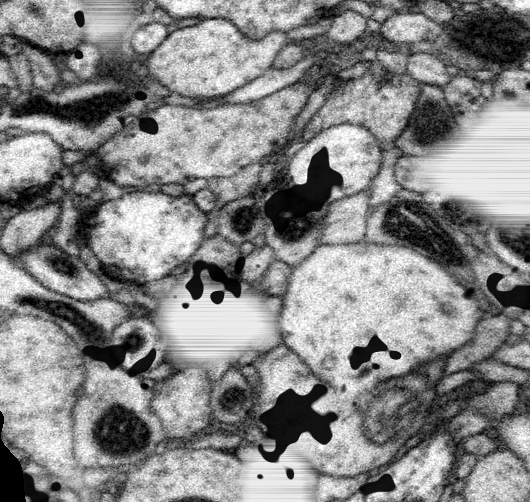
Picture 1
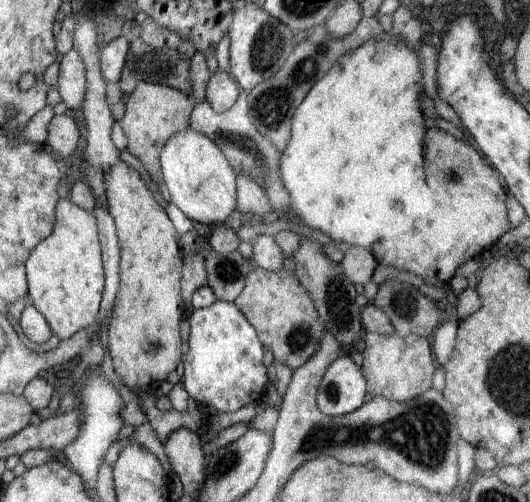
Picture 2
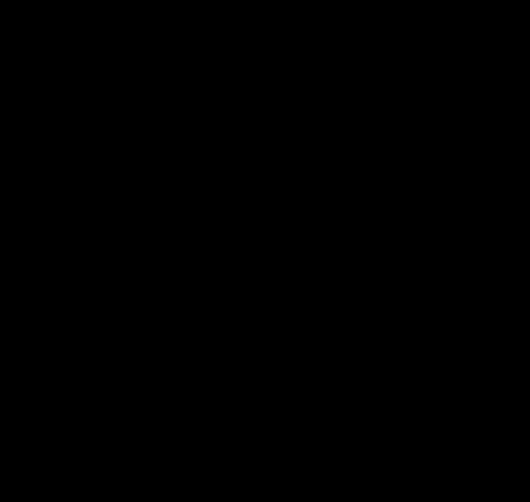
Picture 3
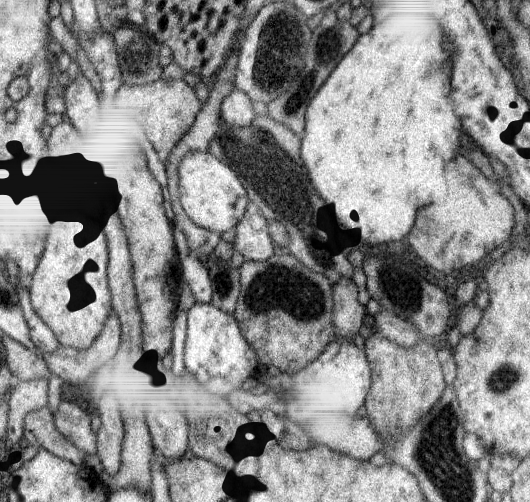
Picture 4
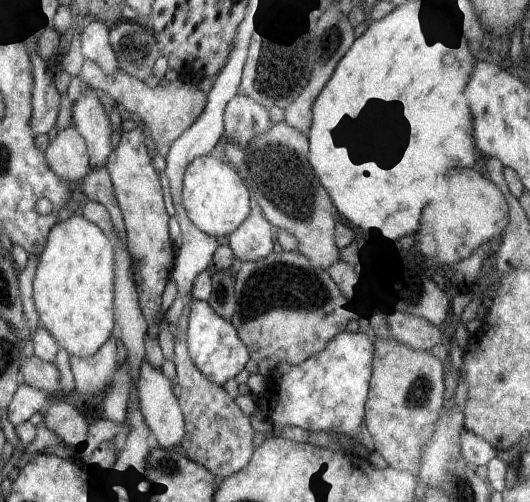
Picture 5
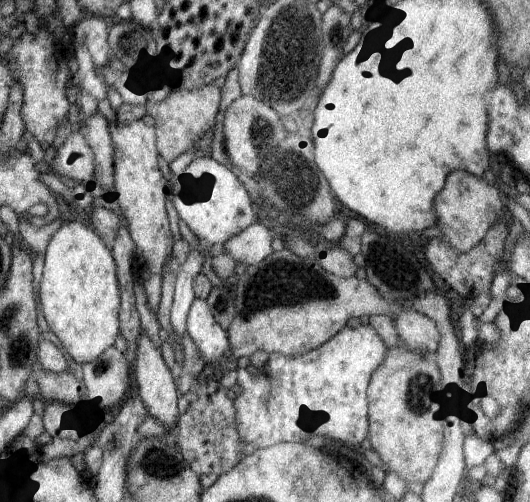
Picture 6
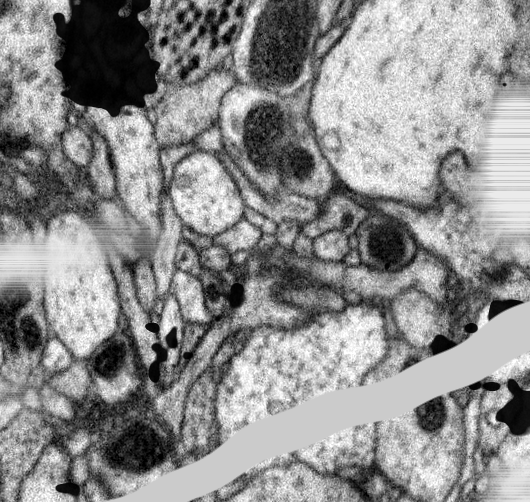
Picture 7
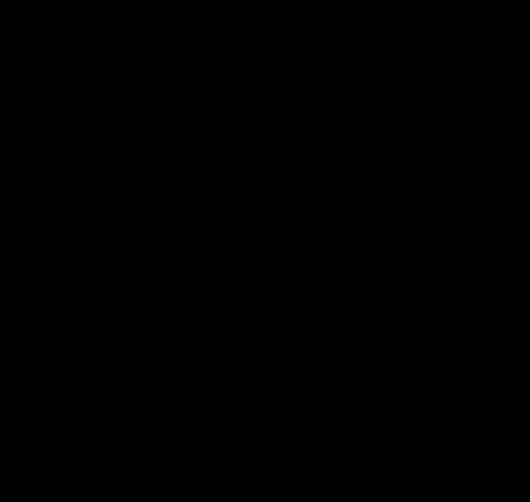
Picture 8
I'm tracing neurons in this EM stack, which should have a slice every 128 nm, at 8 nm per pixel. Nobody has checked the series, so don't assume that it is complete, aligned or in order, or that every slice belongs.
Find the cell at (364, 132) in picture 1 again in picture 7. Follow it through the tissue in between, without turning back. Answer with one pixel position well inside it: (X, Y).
(205, 196)

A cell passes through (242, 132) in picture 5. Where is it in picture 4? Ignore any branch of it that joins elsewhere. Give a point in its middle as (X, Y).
(236, 111)

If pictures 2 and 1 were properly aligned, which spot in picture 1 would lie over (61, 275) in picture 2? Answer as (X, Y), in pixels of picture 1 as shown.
(204, 55)

